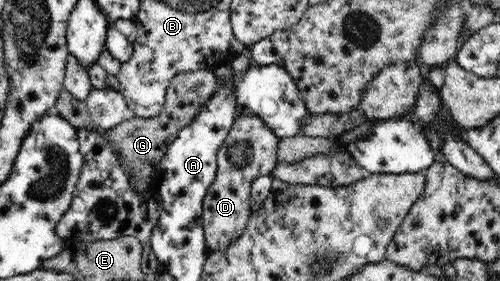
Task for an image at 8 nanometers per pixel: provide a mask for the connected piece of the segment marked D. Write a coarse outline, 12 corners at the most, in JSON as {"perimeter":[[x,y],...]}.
{"perimeter":[[237,115],[216,154],[201,218],[207,255],[244,233],[254,181],[279,138]]}

